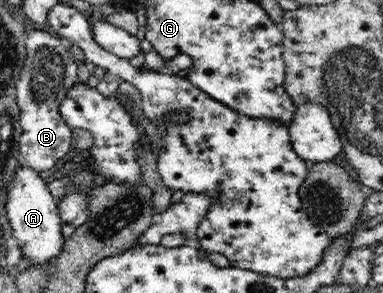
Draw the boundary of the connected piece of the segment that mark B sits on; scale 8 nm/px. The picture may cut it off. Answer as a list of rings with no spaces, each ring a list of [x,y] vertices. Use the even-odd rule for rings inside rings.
[[[34,30],[26,38],[26,61],[16,83],[16,104],[19,106],[19,123],[22,129],[20,137],[20,151],[22,162],[33,172],[49,171],[57,165],[67,154],[76,153],[74,140],[71,137],[71,128],[61,113],[61,104],[66,100],[75,83],[79,82],[77,70],[79,62],[71,54],[71,41],[55,35],[50,30]]]

